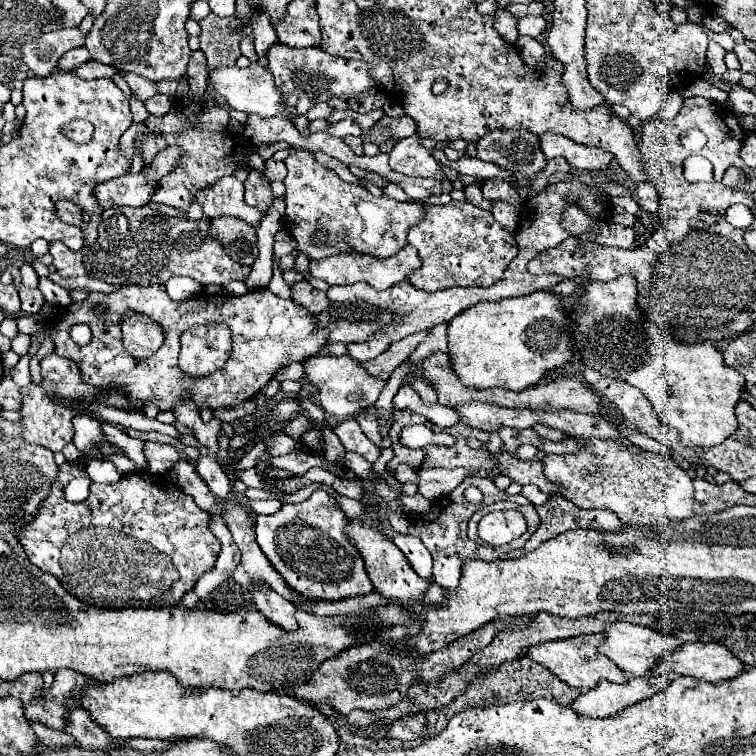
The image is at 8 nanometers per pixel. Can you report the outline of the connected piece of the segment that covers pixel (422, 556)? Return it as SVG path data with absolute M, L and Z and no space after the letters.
M395 534L393 536L393 544L405 554L407 562L411 564L411 568L421 576L421 578L429 578L431 576L431 556L427 552L427 548L421 544L421 540L417 540L415 536L409 534Z

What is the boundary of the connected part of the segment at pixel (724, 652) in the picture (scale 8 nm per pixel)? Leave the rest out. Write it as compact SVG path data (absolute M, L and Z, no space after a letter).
M693 642L683 644L681 648L661 656L661 660L653 668L655 676L661 674L683 674L691 678L699 678L705 682L719 682L733 678L743 672L743 662L735 658L725 646L715 642Z

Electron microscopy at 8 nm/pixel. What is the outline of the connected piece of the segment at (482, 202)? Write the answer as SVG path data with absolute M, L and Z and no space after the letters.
M471 184L471 186L465 186L465 188L463 188L463 192L465 192L465 200L467 200L469 204L477 206L477 208L491 210L491 208L493 208L493 204L495 204L493 200L483 198L483 194L481 194L481 184Z

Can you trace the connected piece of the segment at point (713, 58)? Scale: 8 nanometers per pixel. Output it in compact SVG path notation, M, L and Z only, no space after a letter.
M711 40L709 48L707 48L707 64L711 66L711 70L715 74L723 74L723 70L727 70L723 56L725 56L725 48L721 48L717 42Z

